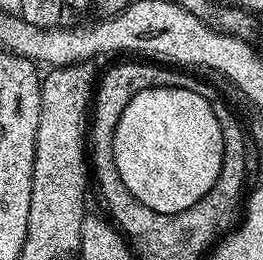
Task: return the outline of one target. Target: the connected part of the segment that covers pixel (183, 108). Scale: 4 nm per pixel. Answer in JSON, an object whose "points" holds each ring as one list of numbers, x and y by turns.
{"points":[[159,86,139,90,114,128,114,164,126,188,146,208,177,214,202,200,222,172,224,141,212,103,186,88]]}

